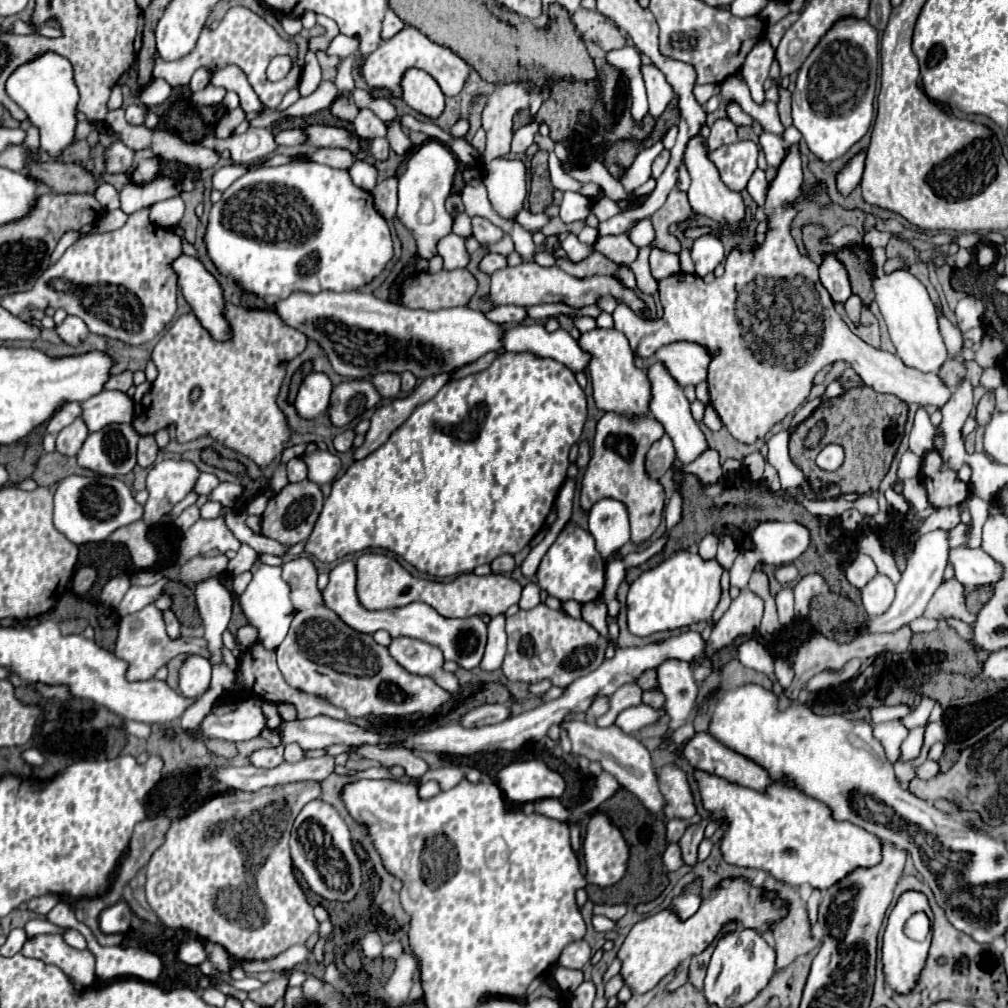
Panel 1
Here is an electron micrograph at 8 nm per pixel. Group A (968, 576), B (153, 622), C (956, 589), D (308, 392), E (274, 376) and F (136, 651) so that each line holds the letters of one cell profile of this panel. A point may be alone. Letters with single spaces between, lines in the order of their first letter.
A
B F
C
D
E

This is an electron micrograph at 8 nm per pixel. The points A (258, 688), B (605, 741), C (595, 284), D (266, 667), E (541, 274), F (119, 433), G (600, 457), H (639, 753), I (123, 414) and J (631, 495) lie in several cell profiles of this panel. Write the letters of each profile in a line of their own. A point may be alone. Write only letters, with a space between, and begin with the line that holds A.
A D
B H
C E
F
G J
I

